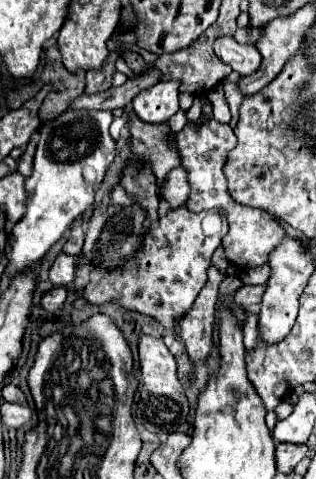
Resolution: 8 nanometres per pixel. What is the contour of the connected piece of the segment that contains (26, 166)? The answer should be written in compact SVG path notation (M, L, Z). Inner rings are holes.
M28 143L26 151L22 153L20 161L18 161L18 173L22 173L24 177L28 177L32 173L32 159L34 159L34 154L36 151L36 143Z

